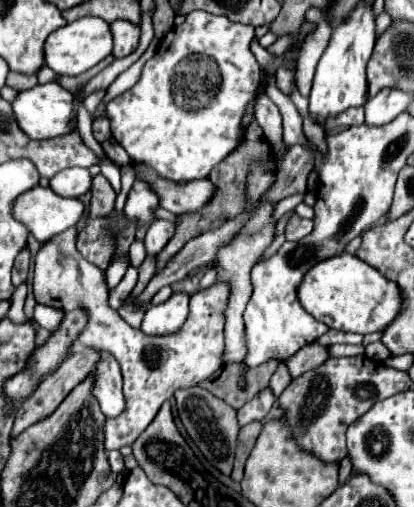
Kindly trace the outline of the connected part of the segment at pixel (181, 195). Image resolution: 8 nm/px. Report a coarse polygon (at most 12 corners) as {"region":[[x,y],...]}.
{"region":[[132,165],[148,179],[160,207],[174,215],[200,209],[216,193],[208,179],[176,183],[148,165]]}

